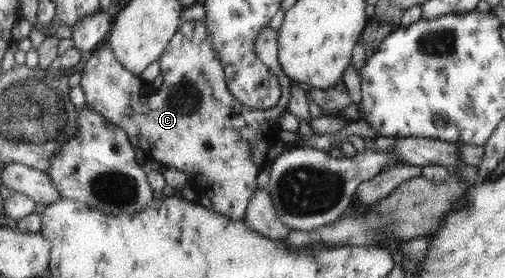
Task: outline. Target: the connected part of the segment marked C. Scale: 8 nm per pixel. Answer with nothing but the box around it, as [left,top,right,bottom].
[79,20,292,221]

